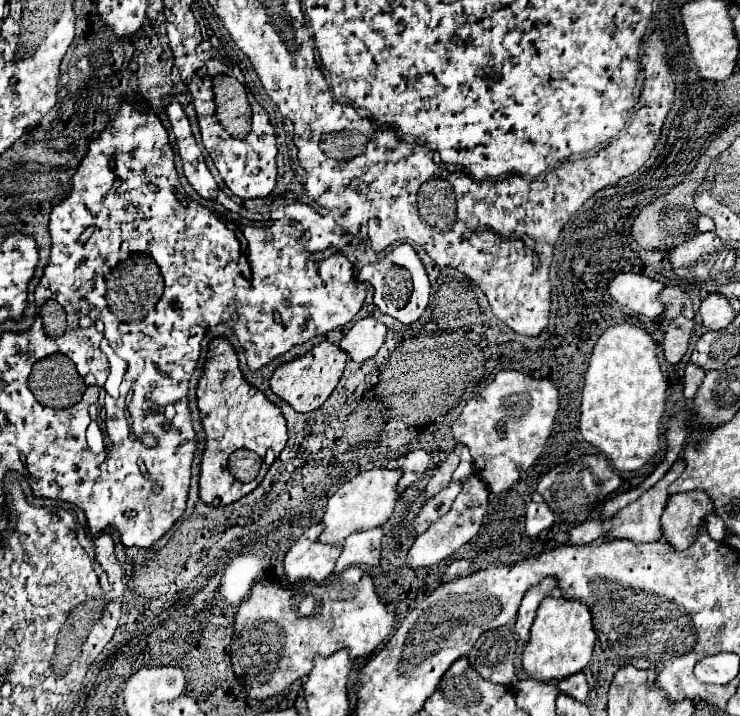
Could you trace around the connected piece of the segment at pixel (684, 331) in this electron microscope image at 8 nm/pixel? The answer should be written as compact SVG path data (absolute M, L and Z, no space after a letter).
M676 318L670 322L670 328L662 340L662 350L670 364L678 364L684 356L690 340L690 328L694 328L694 322L688 318Z

